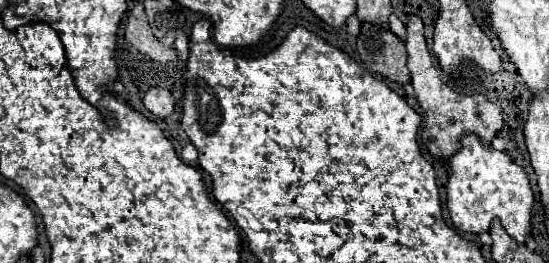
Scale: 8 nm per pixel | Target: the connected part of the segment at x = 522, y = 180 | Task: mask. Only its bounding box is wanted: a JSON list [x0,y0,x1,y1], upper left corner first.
[447,137,533,245]

